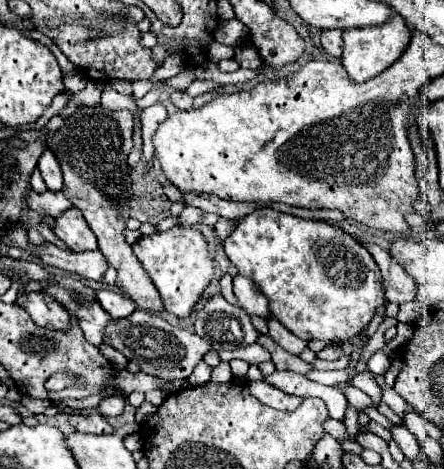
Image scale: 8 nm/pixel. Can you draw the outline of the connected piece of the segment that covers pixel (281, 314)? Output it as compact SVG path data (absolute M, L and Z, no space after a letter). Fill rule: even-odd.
M260 209L238 221L236 229L226 237L224 249L228 259L238 267L238 273L252 279L268 297L272 317L300 339L324 343L348 341L370 323L376 307L384 303L382 275L372 255L358 241L324 221L310 221L274 209Z

